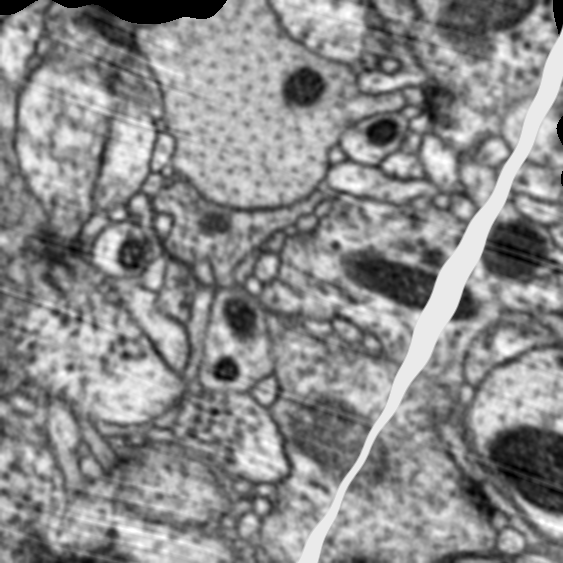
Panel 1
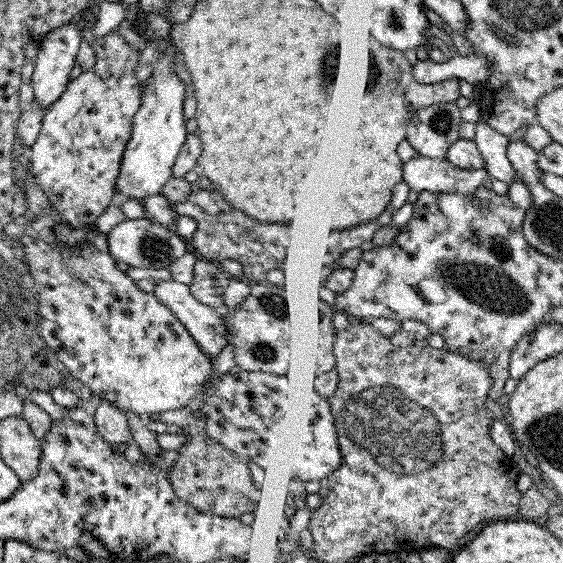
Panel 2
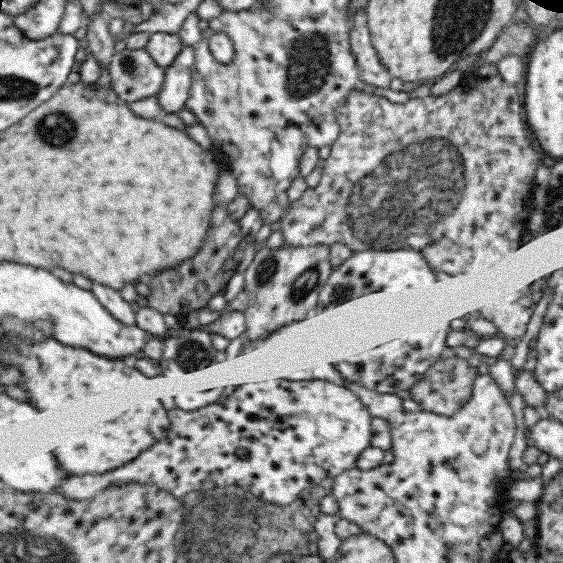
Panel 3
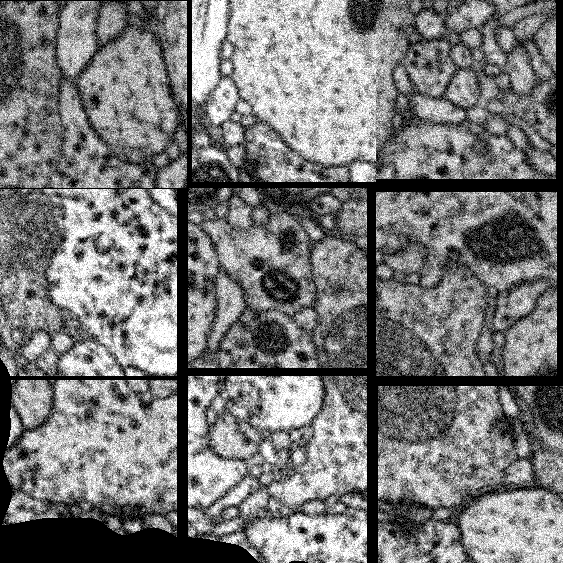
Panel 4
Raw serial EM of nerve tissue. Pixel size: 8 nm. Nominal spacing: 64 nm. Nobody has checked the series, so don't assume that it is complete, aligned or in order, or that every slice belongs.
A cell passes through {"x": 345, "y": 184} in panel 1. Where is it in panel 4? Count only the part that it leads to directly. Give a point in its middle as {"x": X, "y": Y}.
{"x": 439, "y": 110}

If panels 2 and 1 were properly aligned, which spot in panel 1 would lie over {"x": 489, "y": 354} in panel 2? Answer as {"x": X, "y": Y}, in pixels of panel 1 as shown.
{"x": 441, "y": 359}

